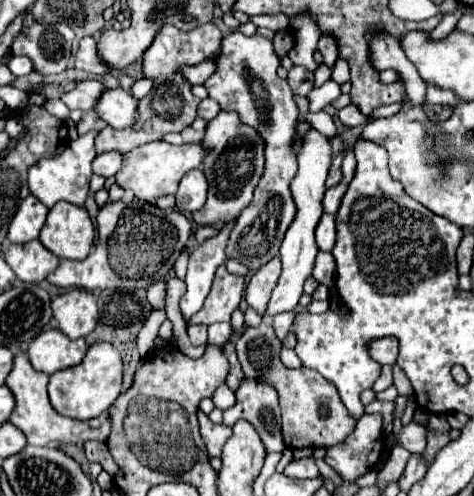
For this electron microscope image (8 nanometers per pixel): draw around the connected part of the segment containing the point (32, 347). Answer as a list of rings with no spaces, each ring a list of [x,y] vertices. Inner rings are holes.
[[[45,330],[29,344],[29,360],[35,370],[53,374],[57,370],[77,366],[87,350],[85,338],[69,340],[61,330]]]

